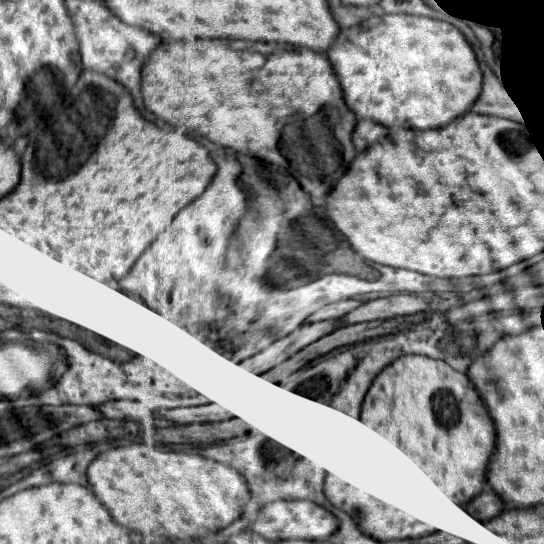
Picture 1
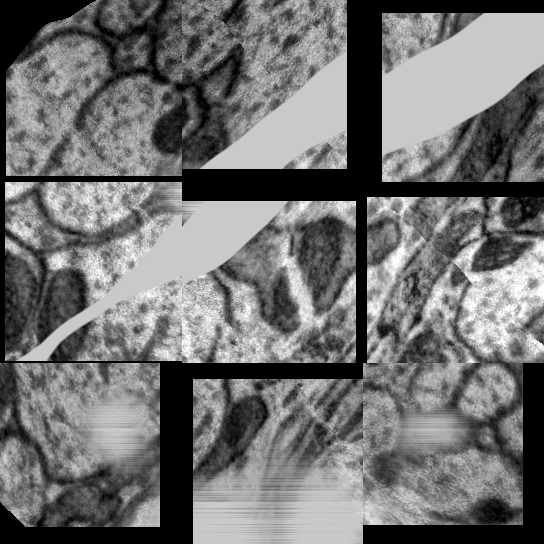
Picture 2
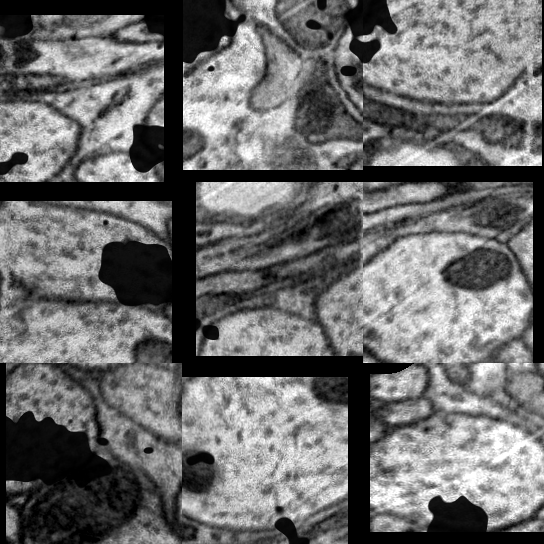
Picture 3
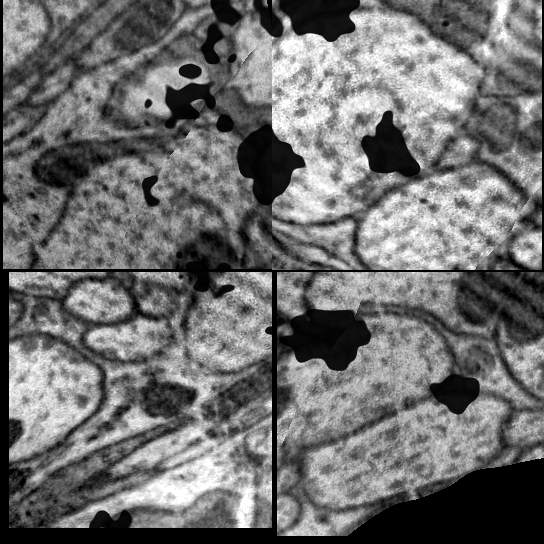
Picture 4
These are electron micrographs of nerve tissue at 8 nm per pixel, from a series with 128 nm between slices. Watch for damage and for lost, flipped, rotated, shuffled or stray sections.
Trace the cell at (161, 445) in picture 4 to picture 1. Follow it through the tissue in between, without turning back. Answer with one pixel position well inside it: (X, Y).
(403, 304)

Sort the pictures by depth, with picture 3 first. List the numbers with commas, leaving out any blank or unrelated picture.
3, 1, 4, 2

